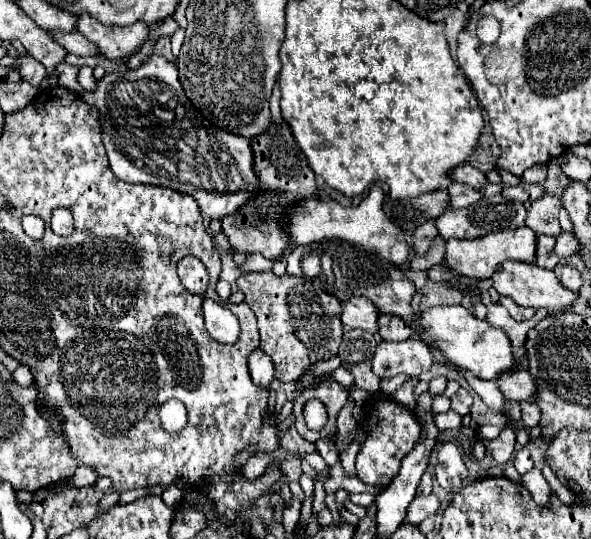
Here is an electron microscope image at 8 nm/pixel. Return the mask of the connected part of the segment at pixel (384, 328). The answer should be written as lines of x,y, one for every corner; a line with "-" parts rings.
380,314
380,336
384,340
392,340
392,342
400,342
412,336
412,328
394,314

